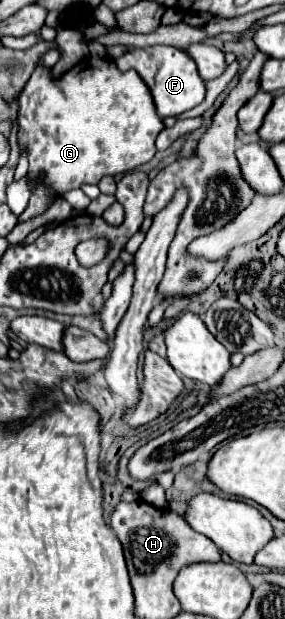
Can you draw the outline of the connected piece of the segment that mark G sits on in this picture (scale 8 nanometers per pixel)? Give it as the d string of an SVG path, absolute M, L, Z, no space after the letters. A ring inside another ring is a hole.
M85 58L59 80L51 78L49 68L37 68L19 96L17 124L21 148L29 148L31 188L35 188L37 178L43 174L51 196L63 196L85 182L97 184L103 176L123 174L149 162L157 152L155 138L165 128L163 118L155 114L155 102L151 102L151 92L143 86L143 78L135 70L117 70L109 58Z

